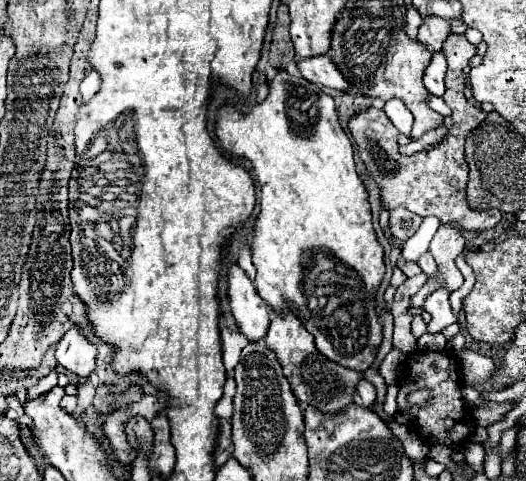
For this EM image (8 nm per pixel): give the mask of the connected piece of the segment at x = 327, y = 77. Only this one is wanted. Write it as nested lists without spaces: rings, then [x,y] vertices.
[[[315,56],[315,58],[305,58],[297,64],[299,72],[303,78],[307,78],[313,84],[335,88],[341,92],[349,90],[349,82],[343,78],[343,74],[337,70],[333,60],[329,56]]]

